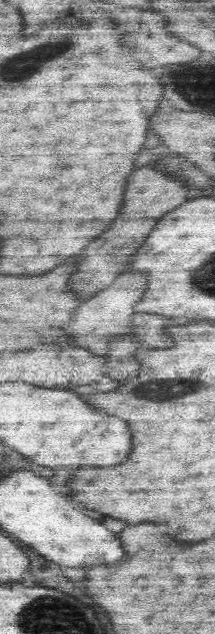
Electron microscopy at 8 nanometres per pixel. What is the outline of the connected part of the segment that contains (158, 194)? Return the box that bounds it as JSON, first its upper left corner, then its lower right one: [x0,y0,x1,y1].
[118,168,190,220]

